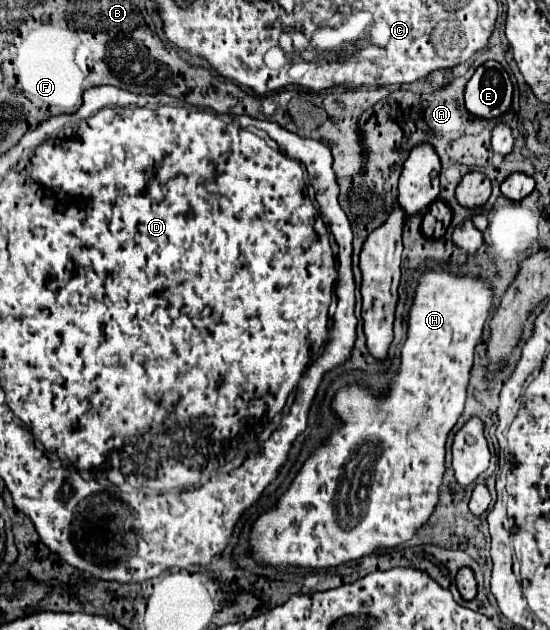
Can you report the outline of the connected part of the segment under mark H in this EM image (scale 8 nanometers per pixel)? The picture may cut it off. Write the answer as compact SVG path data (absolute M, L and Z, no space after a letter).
M448 273L422 275L410 309L408 339L402 347L400 371L392 379L390 395L378 399L358 385L336 393L332 409L338 413L342 427L302 465L298 477L276 507L262 513L252 525L250 543L258 561L280 569L290 565L314 569L334 567L370 555L380 547L402 545L428 521L436 507L438 487L444 475L446 437L464 409L474 347L480 341L490 305L492 293L488 283Z

